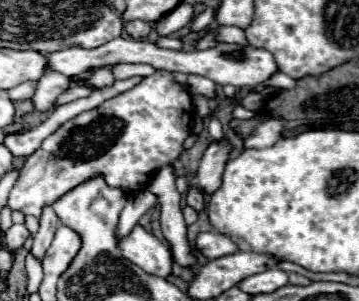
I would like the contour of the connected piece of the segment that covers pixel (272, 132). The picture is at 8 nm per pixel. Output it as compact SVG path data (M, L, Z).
M267 119L265 123L259 123L257 129L243 141L245 149L265 149L271 147L281 139L283 121L281 119Z

